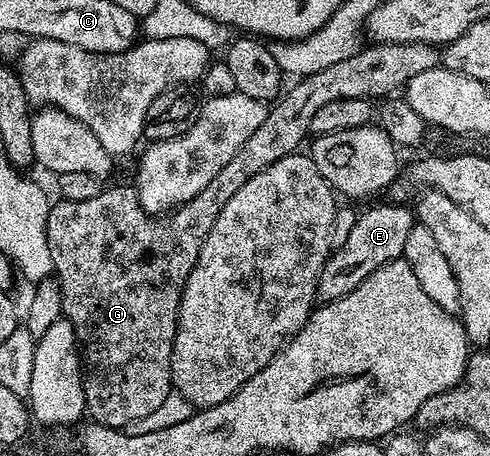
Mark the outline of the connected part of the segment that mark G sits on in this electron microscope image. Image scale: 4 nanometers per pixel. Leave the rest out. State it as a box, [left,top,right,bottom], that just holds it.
[46,42,442,430]

